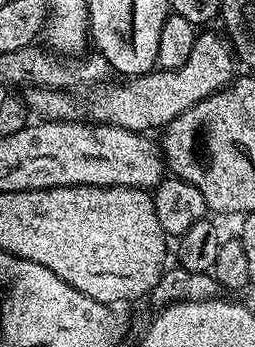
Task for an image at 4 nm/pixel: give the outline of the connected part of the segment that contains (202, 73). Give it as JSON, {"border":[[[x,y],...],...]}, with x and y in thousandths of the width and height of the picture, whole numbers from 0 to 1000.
{"border":[[[780,92],[769,112],[769,135],[753,135],[753,170],[722,182],[702,199],[624,199],[518,222],[463,228],[451,245],[435,239],[388,239],[349,259],[337,280],[337,303],[290,262],[255,256],[137,256],[106,254],[94,268],[102,311],[137,340],[165,349],[298,349],[325,334],[353,354],[388,360],[451,360],[475,372],[498,372],[522,383],[573,383],[608,372],[631,375],[690,331],[737,320],[784,285],[816,285],[847,262],[922,231],[918,187],[925,190],[925,156],[890,110],[867,92]]]}

